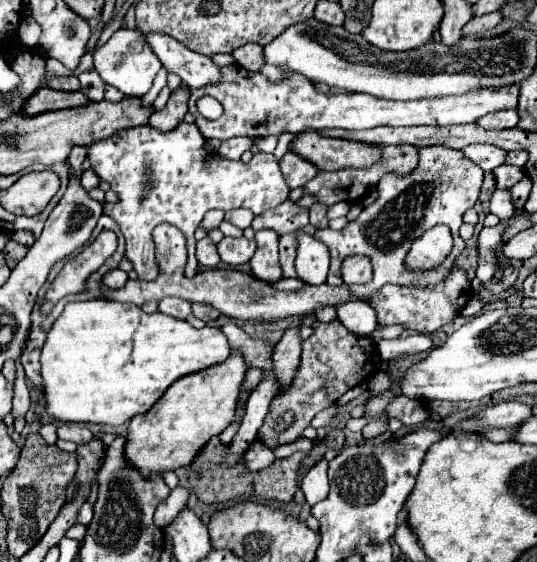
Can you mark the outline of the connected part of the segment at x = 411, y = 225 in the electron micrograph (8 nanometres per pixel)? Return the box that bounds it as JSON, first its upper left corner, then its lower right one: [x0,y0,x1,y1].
[316,146,484,298]

